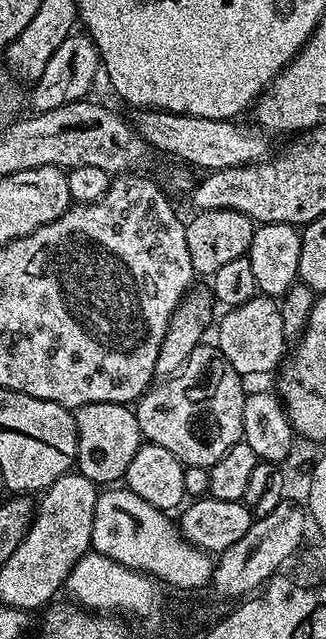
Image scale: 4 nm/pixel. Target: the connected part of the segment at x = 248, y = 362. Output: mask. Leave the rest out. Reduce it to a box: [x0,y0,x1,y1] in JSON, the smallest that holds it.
[215,294,286,377]

